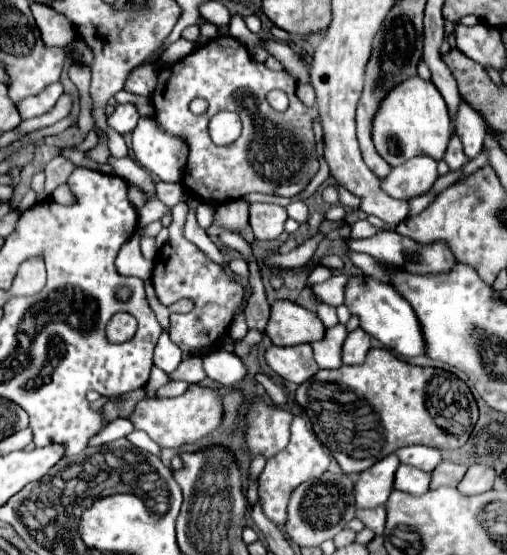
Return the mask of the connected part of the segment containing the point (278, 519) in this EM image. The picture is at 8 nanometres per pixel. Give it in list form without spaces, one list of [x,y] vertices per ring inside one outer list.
[[[294,416],[292,426],[290,426],[290,442],[288,442],[286,450],[282,450],[282,454],[276,454],[274,458],[270,458],[266,462],[264,472],[258,478],[258,496],[260,496],[260,504],[262,504],[264,514],[274,524],[282,526],[284,520],[286,520],[286,504],[288,504],[290,492],[298,484],[324,474],[328,470],[330,458],[332,458],[330,452],[326,450],[326,446],[322,446],[322,442],[318,442],[316,434],[310,430],[306,420],[300,418],[300,416]]]

